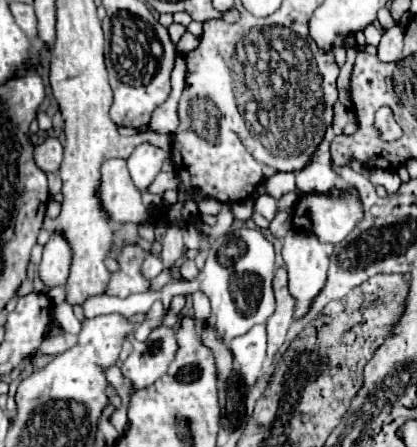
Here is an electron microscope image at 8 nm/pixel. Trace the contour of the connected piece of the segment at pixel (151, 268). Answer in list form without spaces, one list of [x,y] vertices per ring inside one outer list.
[[[147,255],[147,257],[145,257],[145,261],[143,261],[141,271],[143,271],[143,275],[145,275],[147,279],[153,279],[153,277],[157,277],[157,275],[163,271],[163,261],[161,261],[159,257]]]

